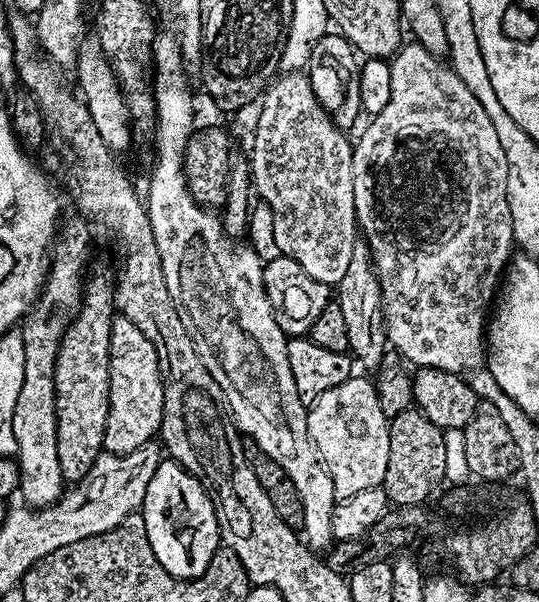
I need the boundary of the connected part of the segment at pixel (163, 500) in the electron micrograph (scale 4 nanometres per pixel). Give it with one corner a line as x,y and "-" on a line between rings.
160,460
157,471
153,471
153,479
149,479
141,516
149,539
149,547
153,547
153,555
157,555
157,563
161,563
161,567
165,567
165,571
169,571
169,575
184,579
203,576
213,555
220,549
221,542
215,508
197,477
194,477
188,469
182,469
175,461

